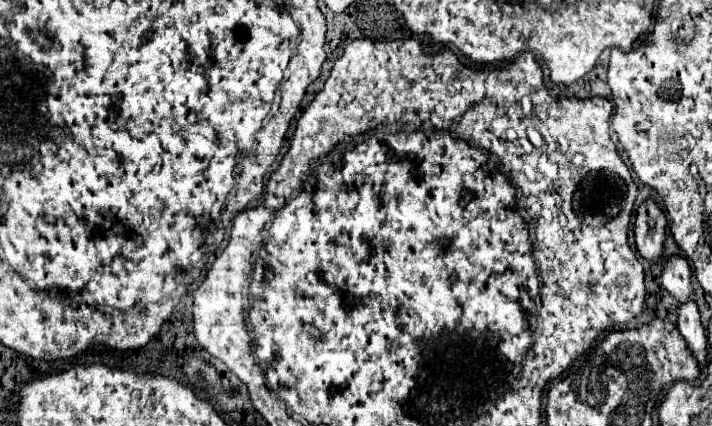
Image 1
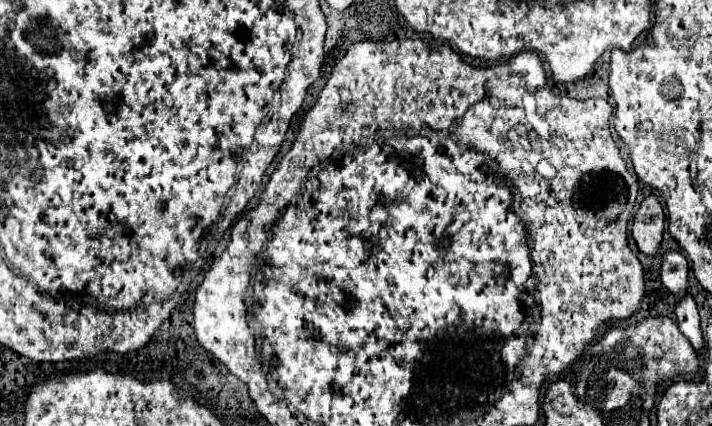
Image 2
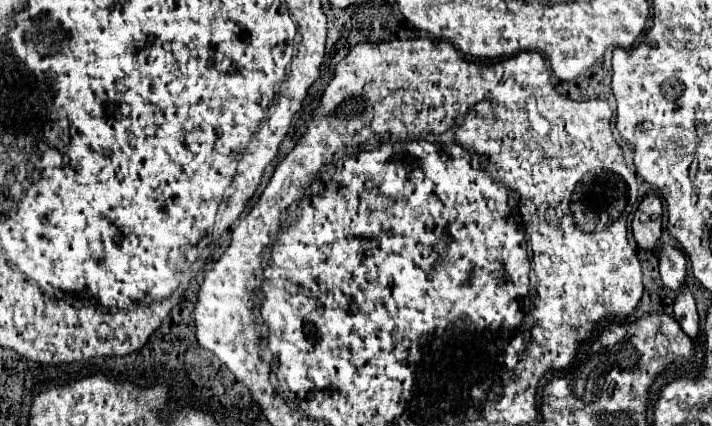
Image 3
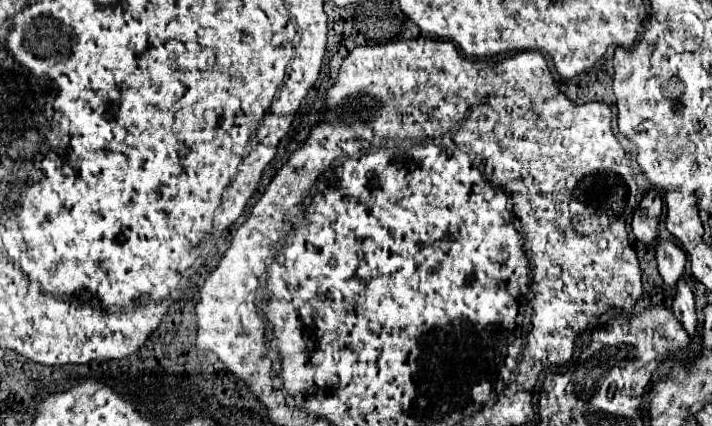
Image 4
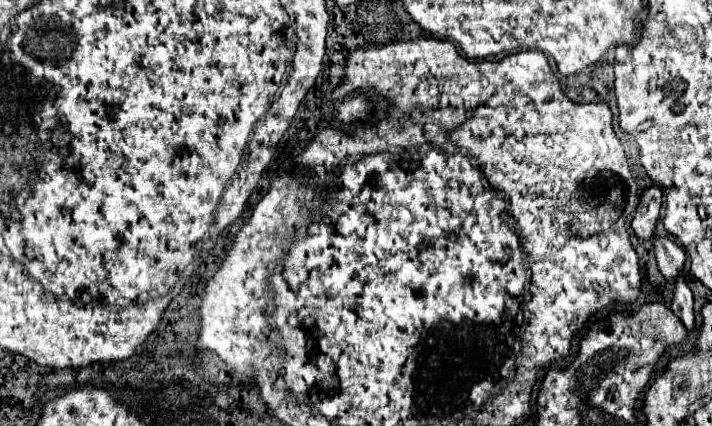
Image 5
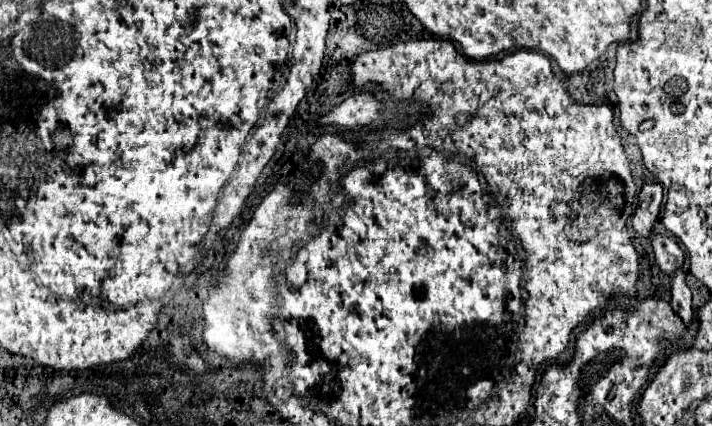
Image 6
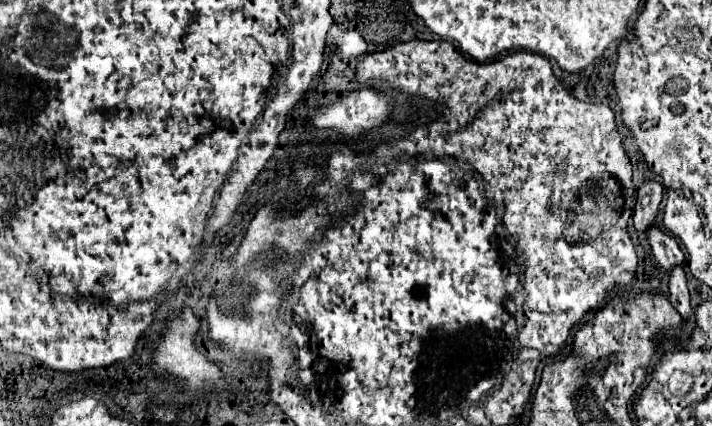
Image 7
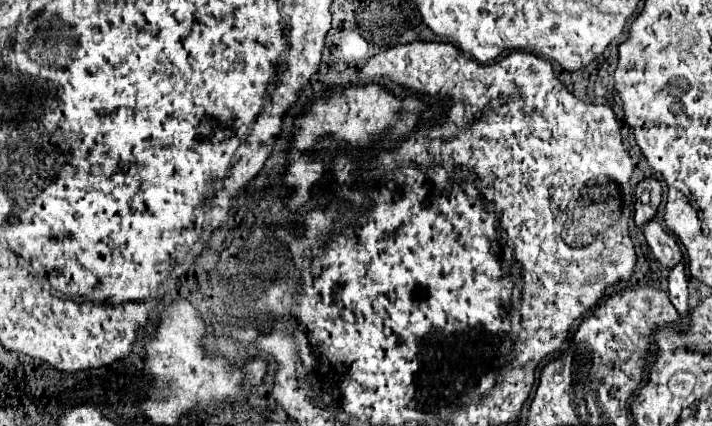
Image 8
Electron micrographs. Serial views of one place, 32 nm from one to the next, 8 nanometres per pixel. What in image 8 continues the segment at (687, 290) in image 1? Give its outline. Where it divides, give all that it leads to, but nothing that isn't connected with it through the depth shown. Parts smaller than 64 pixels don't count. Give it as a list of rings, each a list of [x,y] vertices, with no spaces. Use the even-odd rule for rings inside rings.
[[[656,218],[644,226],[644,236],[652,254],[660,260],[662,266],[672,268],[682,260],[682,252],[680,252],[680,246],[676,244],[676,238],[668,234]]]

